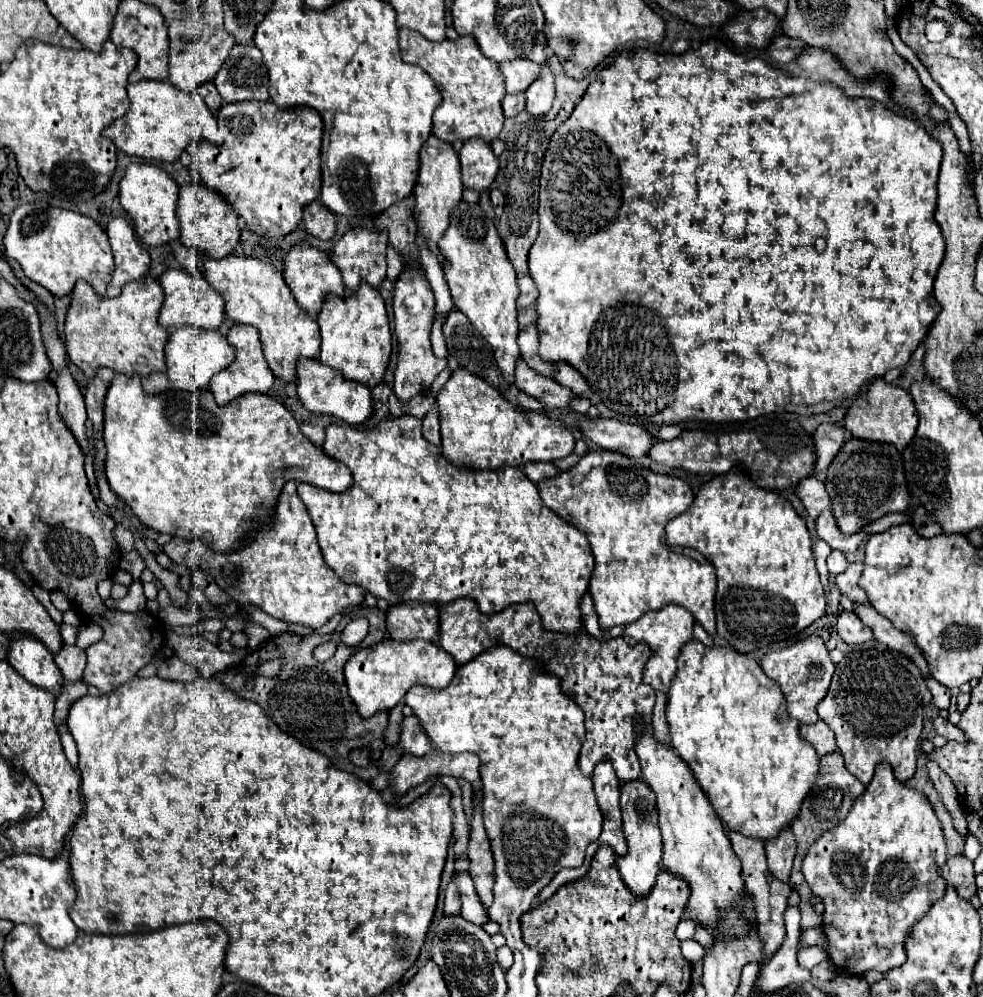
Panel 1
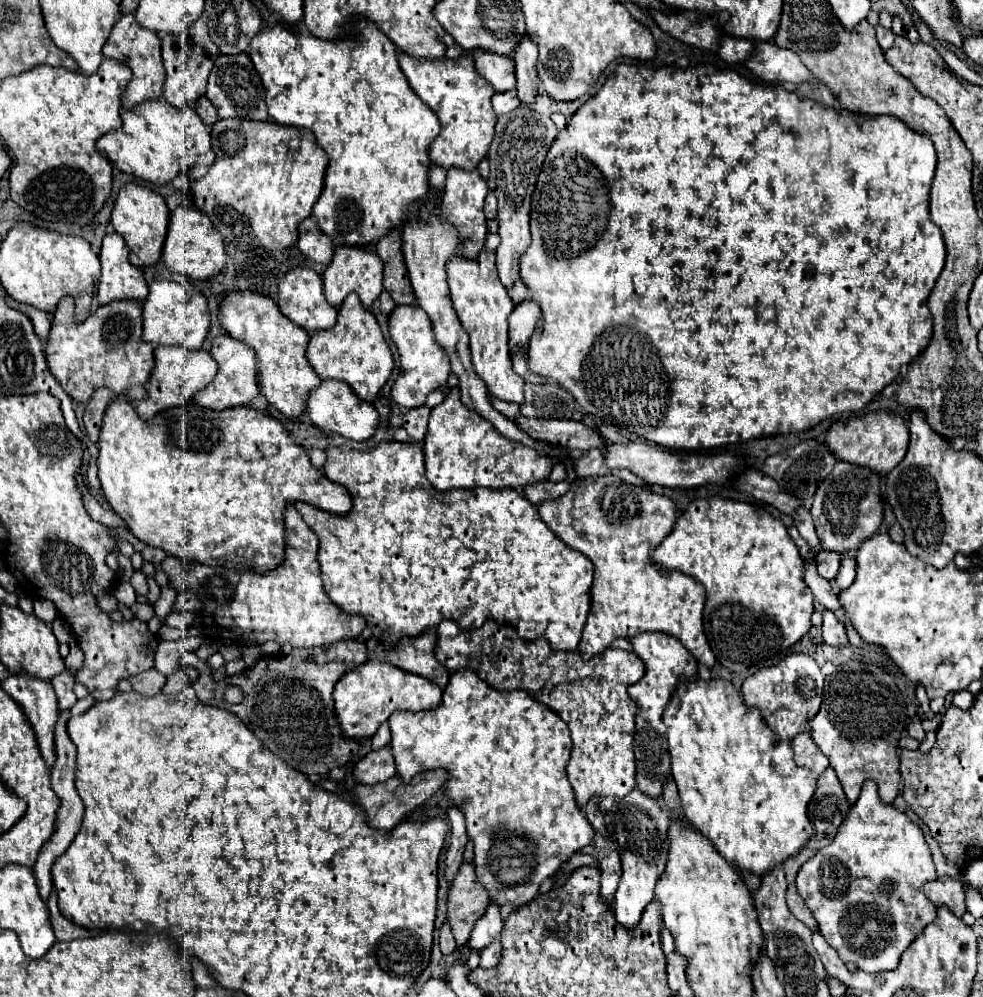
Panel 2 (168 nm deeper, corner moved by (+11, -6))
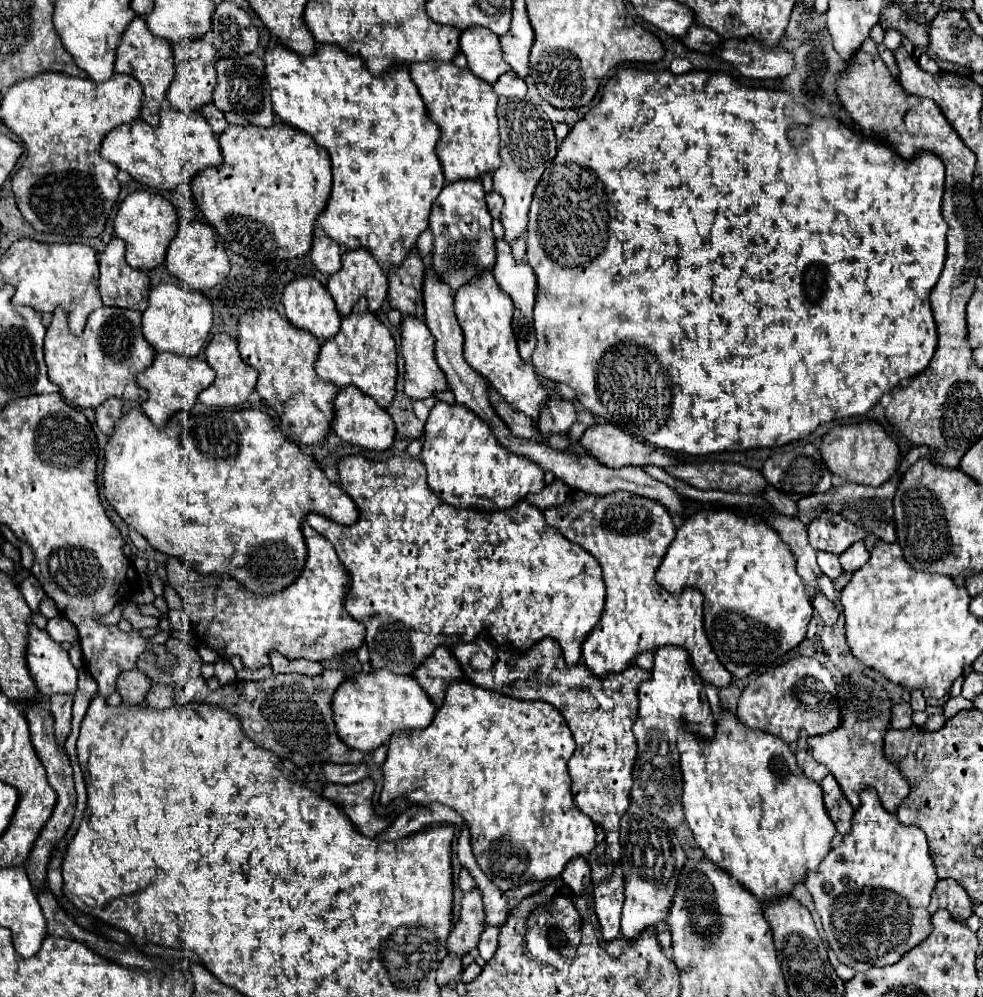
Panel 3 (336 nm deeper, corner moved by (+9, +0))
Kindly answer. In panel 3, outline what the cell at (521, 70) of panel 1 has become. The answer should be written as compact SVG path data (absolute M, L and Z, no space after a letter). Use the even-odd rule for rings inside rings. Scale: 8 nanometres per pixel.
M479 27L465 29L461 33L459 43L461 51L467 55L467 67L479 79L493 85L503 73L511 71L501 53L499 37L495 37L495 33L491 33L489 29L479 29Z

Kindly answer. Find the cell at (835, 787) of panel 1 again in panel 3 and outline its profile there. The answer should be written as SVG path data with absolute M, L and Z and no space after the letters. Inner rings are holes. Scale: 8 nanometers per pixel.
M831 773L821 781L821 789L823 789L825 809L831 817L831 821L835 823L837 833L845 835L851 827L851 817L853 817L851 803L843 797L843 791L839 789L839 783L835 781L835 777L831 777Z

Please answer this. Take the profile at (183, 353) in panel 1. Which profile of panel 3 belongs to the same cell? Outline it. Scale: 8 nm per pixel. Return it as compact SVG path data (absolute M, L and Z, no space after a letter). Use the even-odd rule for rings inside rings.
M157 353L155 355L155 361L151 367L147 367L143 373L139 373L137 377L137 383L147 389L149 397L147 401L143 401L141 409L143 413L157 425L157 427L163 427L167 423L167 419L179 411L179 409L191 409L197 401L197 395L209 387L215 379L215 371L207 365L205 359L201 357L195 357L195 359L187 359L187 357L181 357L177 353Z

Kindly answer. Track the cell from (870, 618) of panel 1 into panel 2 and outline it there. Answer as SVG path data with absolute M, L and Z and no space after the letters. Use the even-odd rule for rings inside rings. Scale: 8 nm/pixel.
M813 557L811 563L805 563L803 579L805 579L807 587L811 589L811 593L813 593L813 597L815 597L817 603L821 603L825 609L833 611L839 621L849 621L849 617L845 615L845 611L843 611L843 607L841 607L841 603L839 603L839 597L837 597L837 593L833 591L831 583L817 573L817 559L815 559L815 557Z

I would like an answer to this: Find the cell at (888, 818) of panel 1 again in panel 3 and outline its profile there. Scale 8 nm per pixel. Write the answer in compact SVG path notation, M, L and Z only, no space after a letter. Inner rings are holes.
M863 789L861 805L853 815L851 831L837 849L831 849L815 873L807 873L805 887L813 897L815 909L823 919L825 935L837 959L855 971L885 967L919 945L931 933L931 913L927 911L931 891L939 881L927 837L919 827L905 827L895 815L887 813L877 799L875 789Z

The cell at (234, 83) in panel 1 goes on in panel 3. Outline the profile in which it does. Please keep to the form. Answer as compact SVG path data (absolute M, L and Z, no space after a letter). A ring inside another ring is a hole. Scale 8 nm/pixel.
M255 53L243 55L237 59L219 59L215 63L217 69L217 85L213 91L213 103L225 113L229 123L237 125L259 125L271 127L273 125L273 109L271 109L271 93L265 77L265 63Z

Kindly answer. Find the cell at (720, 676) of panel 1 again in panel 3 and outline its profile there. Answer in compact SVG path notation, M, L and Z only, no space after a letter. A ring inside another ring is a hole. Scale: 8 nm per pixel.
M719 707L719 717L715 721L715 735L713 737L699 737L697 733L691 733L691 729L681 729L679 737L677 737L677 749L681 755L681 773L683 773L683 813L685 819L695 835L697 845L703 849L705 857L709 857L717 867L725 869L731 877L735 877L745 889L749 889L761 903L767 903L773 897L791 893L791 887L799 881L805 881L807 871L813 871L819 867L819 861L827 855L829 851L829 843L833 839L835 825L829 819L825 807L823 807L823 793L819 783L815 781L807 781L807 777L803 777L803 773L799 773L797 761L795 761L795 751L791 749L789 743L779 741L779 737L771 735L771 733L763 733L761 729L747 729L745 725L741 725L741 721L737 719L737 715L733 715L729 709Z

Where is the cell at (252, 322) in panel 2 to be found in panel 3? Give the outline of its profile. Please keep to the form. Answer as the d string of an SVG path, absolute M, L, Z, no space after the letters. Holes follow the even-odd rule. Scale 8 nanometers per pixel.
M261 307L249 309L239 317L237 343L243 361L257 369L259 381L255 389L277 411L283 433L301 447L319 445L327 437L333 419L331 401L337 395L337 387L329 381L319 381L315 373L313 363L319 353L319 341L311 333L295 329L275 309Z

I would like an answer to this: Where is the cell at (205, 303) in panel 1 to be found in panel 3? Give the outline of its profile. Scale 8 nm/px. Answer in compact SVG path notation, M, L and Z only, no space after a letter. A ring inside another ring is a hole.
M161 283L151 289L149 305L143 311L143 335L155 351L171 351L183 357L197 357L203 349L213 323L211 303L203 293L195 293L185 285Z

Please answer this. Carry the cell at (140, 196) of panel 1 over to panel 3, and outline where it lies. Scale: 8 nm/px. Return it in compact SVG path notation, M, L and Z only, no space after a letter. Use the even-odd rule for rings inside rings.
M133 191L129 193L117 209L115 215L115 233L127 243L127 263L135 269L149 271L165 261L165 251L171 239L179 229L179 219L173 205L161 197L159 193L151 191Z

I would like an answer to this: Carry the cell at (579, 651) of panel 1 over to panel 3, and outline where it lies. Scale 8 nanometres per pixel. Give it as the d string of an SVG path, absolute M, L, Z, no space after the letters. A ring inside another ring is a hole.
M481 635L473 643L457 643L451 649L455 653L455 659L459 661L465 677L473 681L479 687L499 691L503 695L515 697L515 699L539 699L551 703L555 709L559 709L573 733L573 739L577 743L577 749L573 757L569 759L569 775L573 779L573 799L577 807L589 815L595 823L599 823L605 833L615 833L619 831L619 819L629 807L629 793L631 793L631 773L633 773L633 763L637 755L637 745L635 737L631 733L631 727L637 717L639 709L639 699L637 699L637 687L643 679L649 679L649 671L641 669L639 665L629 665L621 673L613 673L613 677L597 677L593 675L587 665L577 663L577 665L567 665L563 663L563 655L559 645L553 639L543 639L537 645L533 645L527 651L517 651L515 647L501 647L497 645L489 635Z

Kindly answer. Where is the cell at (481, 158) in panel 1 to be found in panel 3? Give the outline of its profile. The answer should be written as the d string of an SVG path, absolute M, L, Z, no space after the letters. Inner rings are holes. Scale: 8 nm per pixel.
M455 181L455 185L445 185L433 203L429 229L435 237L431 265L437 275L451 285L453 293L483 269L493 269L495 235L491 231L491 215L485 207L485 191L481 181Z

